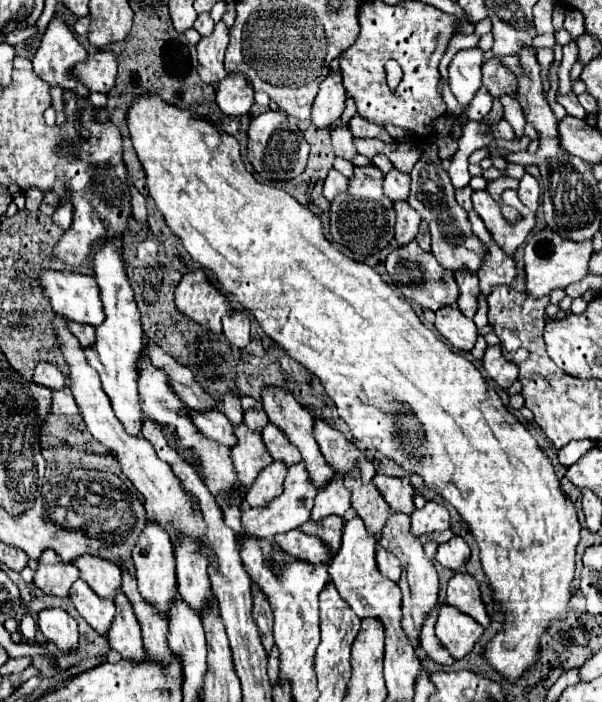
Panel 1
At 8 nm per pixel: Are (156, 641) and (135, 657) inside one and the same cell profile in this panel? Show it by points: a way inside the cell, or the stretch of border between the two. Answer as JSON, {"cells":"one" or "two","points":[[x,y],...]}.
{"cells":"two","points":[[121,590],[130,600],[136,614],[136,619],[140,624],[147,660]]}

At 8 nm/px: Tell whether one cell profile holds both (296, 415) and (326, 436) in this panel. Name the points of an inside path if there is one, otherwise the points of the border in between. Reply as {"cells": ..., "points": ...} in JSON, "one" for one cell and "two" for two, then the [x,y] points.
{"cells":"two","points":[[315,418],[314,437],[318,442],[322,455],[325,457],[326,463],[332,466],[335,474]]}

